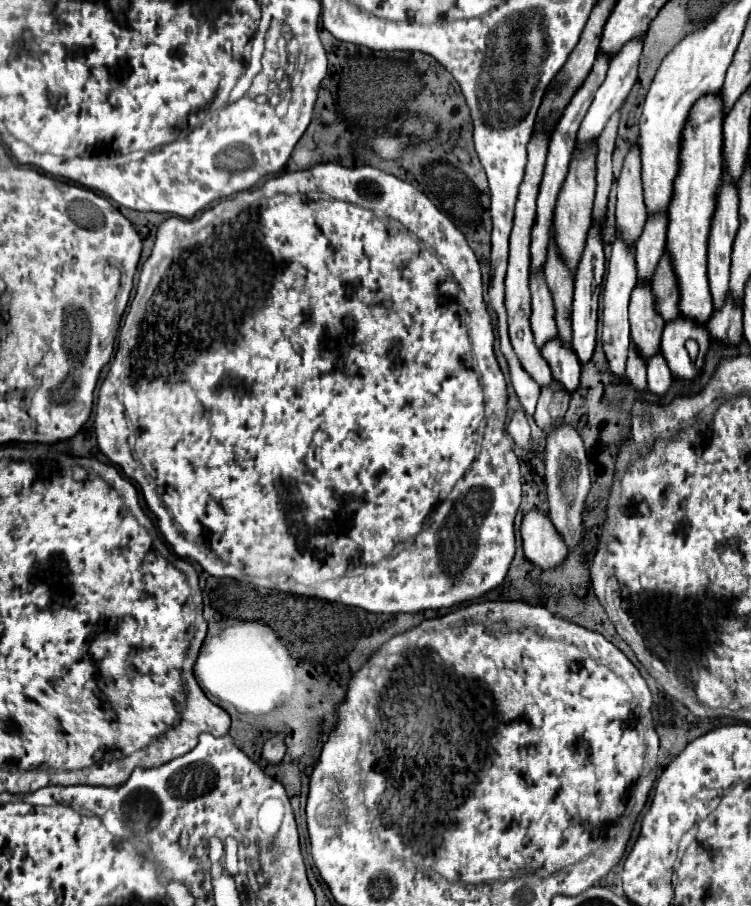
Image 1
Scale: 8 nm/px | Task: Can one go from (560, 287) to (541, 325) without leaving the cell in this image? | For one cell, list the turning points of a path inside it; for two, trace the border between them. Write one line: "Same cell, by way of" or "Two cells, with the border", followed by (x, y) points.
Two cells, with the border (543, 267), (545, 283), (548, 283), (549, 293), (553, 298), (553, 309), (556, 313), (557, 338)

